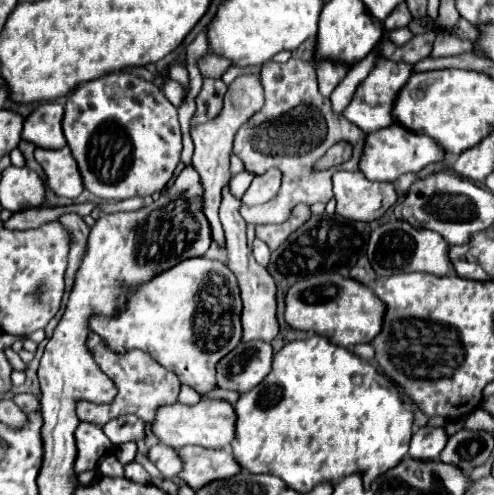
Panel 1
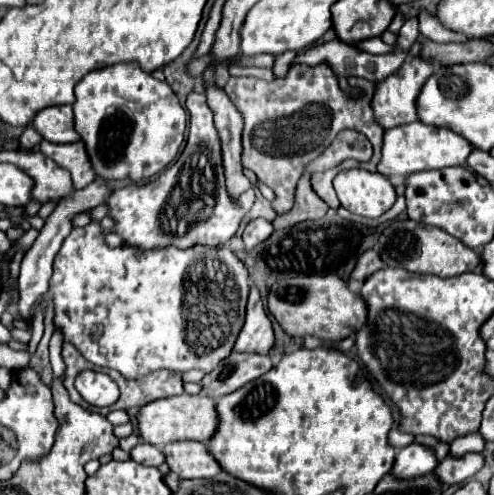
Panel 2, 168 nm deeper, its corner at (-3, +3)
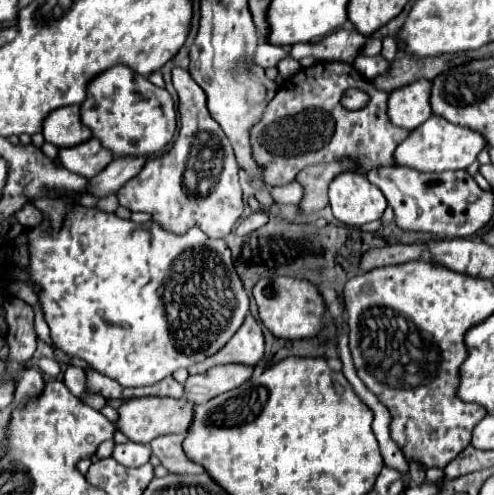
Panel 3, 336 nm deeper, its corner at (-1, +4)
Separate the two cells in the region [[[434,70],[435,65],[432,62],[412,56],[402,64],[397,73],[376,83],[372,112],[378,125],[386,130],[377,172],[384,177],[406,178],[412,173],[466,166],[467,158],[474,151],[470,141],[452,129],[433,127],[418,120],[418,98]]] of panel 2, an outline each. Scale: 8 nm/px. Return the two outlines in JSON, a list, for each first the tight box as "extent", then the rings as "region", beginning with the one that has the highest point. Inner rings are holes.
[{"extent":[372,56,435,130],"region":[[[412,56],[402,64],[397,73],[390,74],[389,77],[376,83],[375,96],[372,97],[372,112],[374,112],[378,125],[388,130],[418,120],[418,98],[423,85],[434,70],[435,65],[432,62],[425,61],[424,58],[418,56]]]},{"extent":[377,120,473,178],"region":[[[416,120],[386,130],[377,172],[388,178],[393,176],[406,178],[412,173],[466,166],[467,158],[473,151],[470,141],[452,129],[433,127]]]}]

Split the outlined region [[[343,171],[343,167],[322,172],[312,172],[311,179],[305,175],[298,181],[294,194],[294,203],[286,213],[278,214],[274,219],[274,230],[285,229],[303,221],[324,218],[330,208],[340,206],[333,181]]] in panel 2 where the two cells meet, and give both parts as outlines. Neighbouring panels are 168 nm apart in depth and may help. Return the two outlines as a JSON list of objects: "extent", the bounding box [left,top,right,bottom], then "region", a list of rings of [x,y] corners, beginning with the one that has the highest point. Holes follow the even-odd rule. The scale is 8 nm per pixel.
[{"extent":[310,167,343,210],"region":[[[337,167],[337,169],[330,169],[322,172],[312,172],[310,179],[312,189],[314,189],[315,193],[323,199],[324,203],[329,205],[329,208],[334,210],[337,210],[340,203],[338,201],[333,181],[336,175],[341,173],[341,171],[343,171],[343,167]]]},{"extent":[272,175,329,230],"region":[[[305,175],[297,183],[291,209],[288,209],[286,213],[278,214],[277,218],[272,221],[274,230],[285,229],[303,221],[324,218],[329,209],[329,205],[324,203],[323,199],[312,189],[312,183]]]}]

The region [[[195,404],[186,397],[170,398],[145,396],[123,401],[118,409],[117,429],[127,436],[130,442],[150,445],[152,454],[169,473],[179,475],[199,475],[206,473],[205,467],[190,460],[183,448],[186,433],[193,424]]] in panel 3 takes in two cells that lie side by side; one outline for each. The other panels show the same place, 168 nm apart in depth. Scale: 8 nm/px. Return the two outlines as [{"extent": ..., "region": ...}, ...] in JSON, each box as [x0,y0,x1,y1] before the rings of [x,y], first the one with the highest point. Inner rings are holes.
[{"extent":[117,396,195,445],"region":[[[145,396],[123,401],[118,409],[117,429],[127,436],[130,442],[150,445],[153,439],[166,434],[186,435],[193,424],[195,404],[186,397],[170,398]]]},{"extent":[150,434,206,475],"region":[[[166,434],[150,442],[152,454],[169,473],[179,475],[199,475],[206,473],[205,467],[190,460],[183,448],[186,435]]]}]

